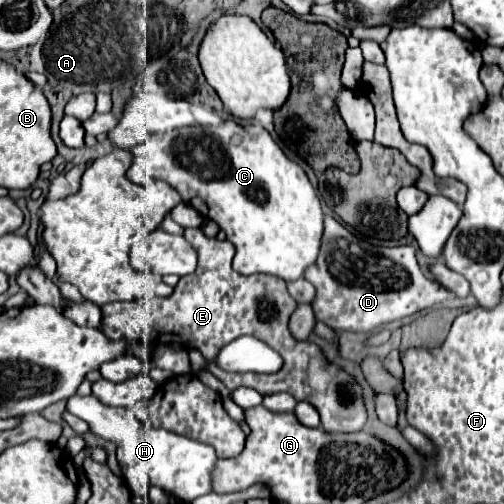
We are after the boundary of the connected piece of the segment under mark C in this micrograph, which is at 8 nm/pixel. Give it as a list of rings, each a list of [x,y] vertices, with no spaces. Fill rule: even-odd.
[[[225,120],[219,126],[183,126],[167,130],[157,140],[145,140],[131,148],[133,164],[127,170],[131,182],[139,182],[139,176],[151,176],[173,186],[185,204],[199,210],[203,216],[207,212],[209,220],[215,220],[219,228],[227,234],[227,240],[235,246],[233,270],[239,274],[277,274],[283,280],[301,278],[305,266],[311,266],[317,260],[321,230],[323,230],[323,210],[319,196],[315,194],[303,168],[289,160],[283,150],[273,142],[269,132],[253,124],[235,124]]]

